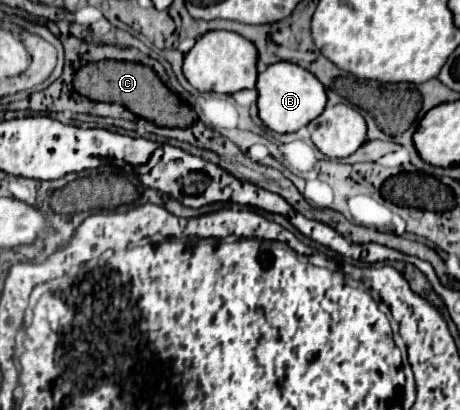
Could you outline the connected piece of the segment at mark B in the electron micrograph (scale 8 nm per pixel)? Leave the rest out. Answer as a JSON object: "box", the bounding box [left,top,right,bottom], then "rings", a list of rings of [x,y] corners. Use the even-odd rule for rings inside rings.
{"box":[258,62,326,132],"rings":[[[276,62],[258,76],[258,110],[262,122],[274,132],[296,132],[324,112],[326,90],[322,82],[308,70],[292,62]]]}

